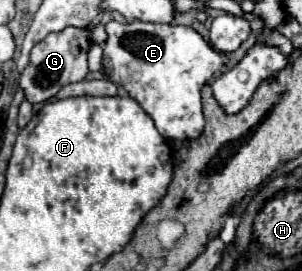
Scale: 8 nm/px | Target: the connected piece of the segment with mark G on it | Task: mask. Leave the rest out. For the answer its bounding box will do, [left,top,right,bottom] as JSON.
[19,27,89,103]

